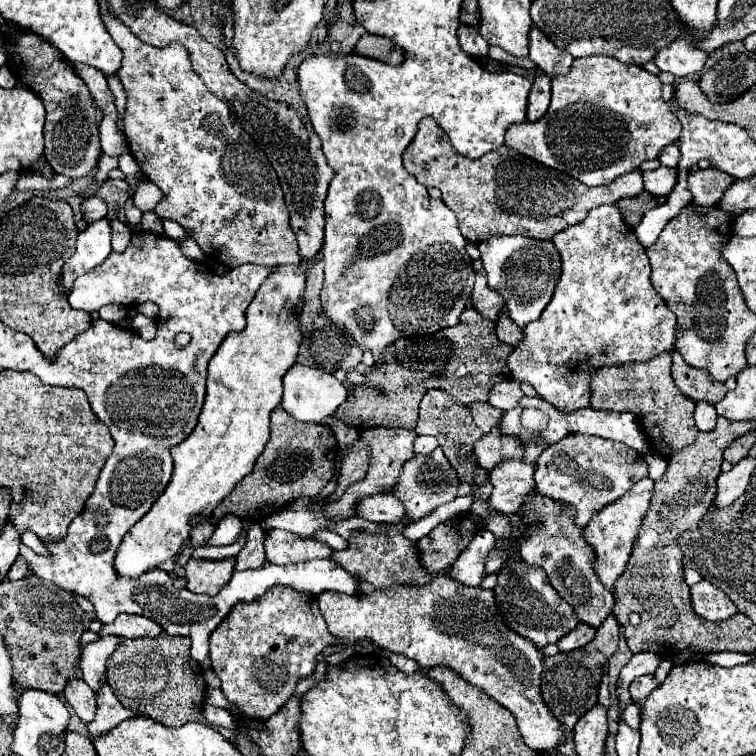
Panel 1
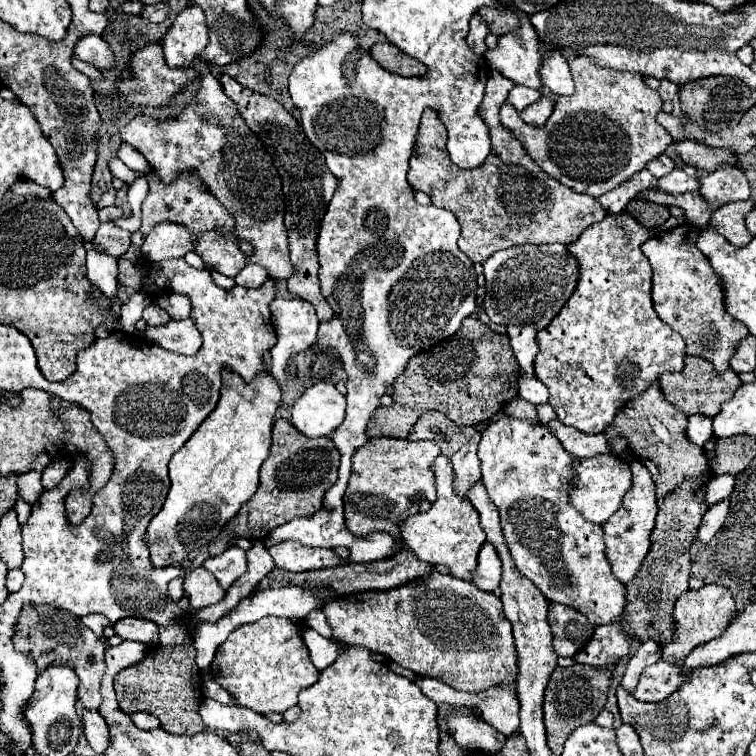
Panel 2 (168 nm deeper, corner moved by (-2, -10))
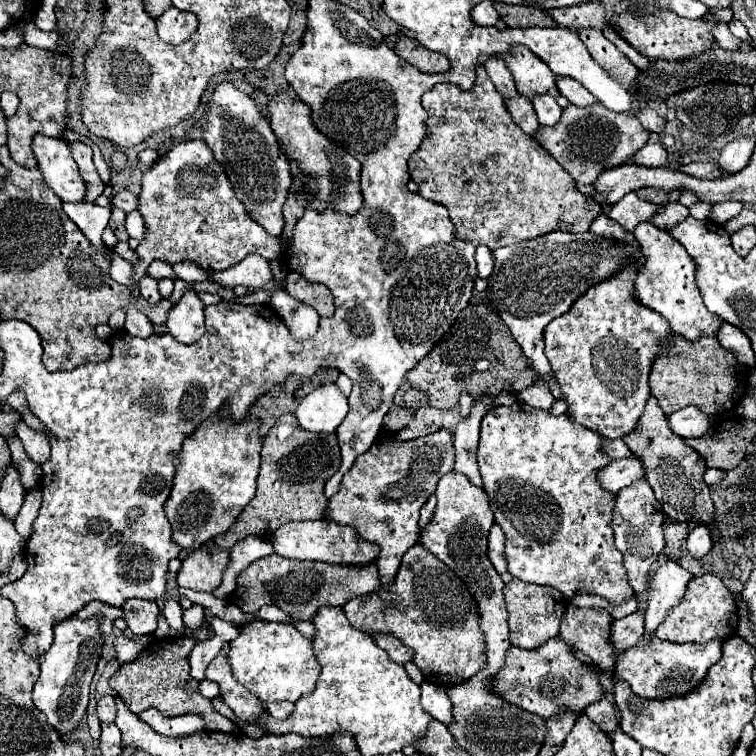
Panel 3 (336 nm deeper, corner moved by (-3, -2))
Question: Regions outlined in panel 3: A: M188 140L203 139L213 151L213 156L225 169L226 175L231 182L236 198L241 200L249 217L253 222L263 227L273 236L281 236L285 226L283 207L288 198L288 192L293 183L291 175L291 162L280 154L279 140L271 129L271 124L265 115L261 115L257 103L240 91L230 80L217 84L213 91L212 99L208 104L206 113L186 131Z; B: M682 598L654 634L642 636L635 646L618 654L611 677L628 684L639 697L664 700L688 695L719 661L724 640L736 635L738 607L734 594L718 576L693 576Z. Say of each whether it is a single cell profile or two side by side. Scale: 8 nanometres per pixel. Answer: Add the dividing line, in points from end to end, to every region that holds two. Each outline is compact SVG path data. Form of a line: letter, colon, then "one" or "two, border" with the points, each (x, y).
A: one
B: two, border (654, 634), (663, 640), (680, 643), (702, 643), (713, 638), (723, 640)

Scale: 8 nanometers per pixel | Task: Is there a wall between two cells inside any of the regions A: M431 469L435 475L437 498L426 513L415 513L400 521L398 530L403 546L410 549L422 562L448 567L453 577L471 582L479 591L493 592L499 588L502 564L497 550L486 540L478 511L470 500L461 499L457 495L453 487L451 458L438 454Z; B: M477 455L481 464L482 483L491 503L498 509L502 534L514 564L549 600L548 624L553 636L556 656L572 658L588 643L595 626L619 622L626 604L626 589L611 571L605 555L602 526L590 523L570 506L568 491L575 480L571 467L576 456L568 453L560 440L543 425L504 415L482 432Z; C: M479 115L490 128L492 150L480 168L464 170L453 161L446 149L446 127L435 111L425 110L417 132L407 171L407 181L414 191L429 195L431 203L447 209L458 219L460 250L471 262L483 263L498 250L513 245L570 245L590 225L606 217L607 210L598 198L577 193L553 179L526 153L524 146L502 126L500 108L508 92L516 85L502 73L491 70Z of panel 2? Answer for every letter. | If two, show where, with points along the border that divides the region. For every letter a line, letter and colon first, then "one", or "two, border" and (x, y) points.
A: two, border (486, 540), (477, 552), (476, 564), (470, 574), (471, 581)
B: two, border (549, 602), (553, 601), (572, 606), (595, 625)
C: one

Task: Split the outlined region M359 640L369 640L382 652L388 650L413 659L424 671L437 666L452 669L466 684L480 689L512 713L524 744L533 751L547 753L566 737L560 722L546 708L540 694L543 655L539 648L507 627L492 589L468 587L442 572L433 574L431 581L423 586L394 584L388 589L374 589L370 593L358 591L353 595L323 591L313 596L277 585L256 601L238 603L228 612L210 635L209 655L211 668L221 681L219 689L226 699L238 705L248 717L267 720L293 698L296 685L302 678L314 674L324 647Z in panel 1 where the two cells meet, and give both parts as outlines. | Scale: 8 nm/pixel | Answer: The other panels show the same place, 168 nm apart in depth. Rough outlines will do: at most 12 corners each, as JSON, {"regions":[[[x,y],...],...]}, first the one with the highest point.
{"regions":[[[423,586],[317,605],[369,640],[458,673],[512,713],[529,749],[566,737],[540,694],[543,655],[492,589]],[[277,585],[210,635],[226,699],[267,720],[314,674],[317,596]]]}

